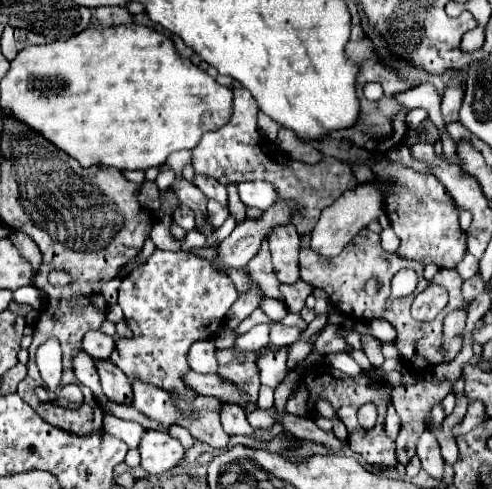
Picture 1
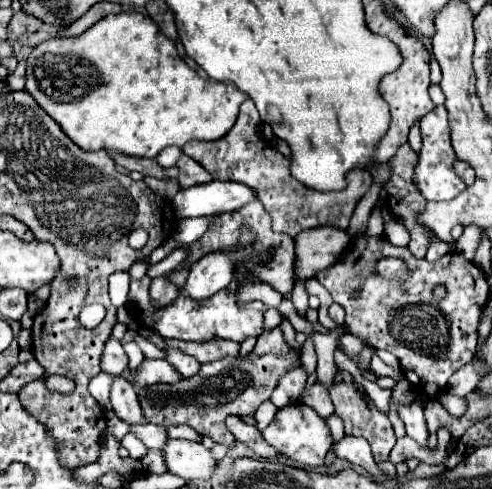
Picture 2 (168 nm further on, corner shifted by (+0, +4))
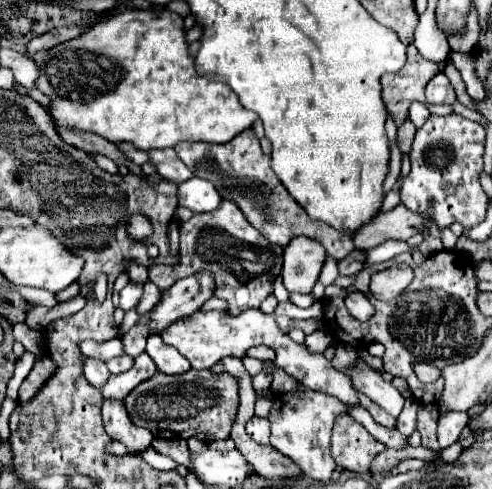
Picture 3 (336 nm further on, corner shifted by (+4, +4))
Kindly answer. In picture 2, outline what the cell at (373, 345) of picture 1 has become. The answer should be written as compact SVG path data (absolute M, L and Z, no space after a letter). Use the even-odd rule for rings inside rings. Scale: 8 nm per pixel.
M405 435L405 437L397 439L397 443L395 443L395 447L393 447L391 455L389 455L389 461L397 465L397 463L407 461L411 457L415 457L419 461L425 461L425 463L443 463L445 461L445 457L435 457L435 451L421 447L419 443L411 441L411 437Z

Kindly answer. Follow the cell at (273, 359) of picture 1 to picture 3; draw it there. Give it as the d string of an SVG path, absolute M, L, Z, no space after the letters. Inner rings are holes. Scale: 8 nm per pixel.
M318 330L305 337L305 345L312 353L323 353L334 341L333 335L325 330Z

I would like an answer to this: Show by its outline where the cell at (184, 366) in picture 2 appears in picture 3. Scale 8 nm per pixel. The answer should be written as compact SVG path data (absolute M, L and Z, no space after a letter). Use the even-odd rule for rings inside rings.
M151 335L147 339L147 353L153 359L153 363L157 365L157 371L161 371L161 373L179 375L179 373L185 373L187 369L191 369L189 361L175 347L163 343L159 339L159 335Z

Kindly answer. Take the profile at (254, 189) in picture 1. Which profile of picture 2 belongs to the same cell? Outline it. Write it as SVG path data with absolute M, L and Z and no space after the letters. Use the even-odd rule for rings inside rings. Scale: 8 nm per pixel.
M211 181L207 185L197 185L197 187L179 191L173 199L173 209L175 209L175 217L177 213L179 217L201 217L201 215L241 209L243 205L247 205L247 201L253 201L253 199L257 197L251 193L251 189L247 189L247 185L239 185L237 181Z

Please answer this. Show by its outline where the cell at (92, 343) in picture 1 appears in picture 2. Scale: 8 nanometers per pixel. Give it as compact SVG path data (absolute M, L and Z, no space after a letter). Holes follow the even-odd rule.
M109 337L101 357L101 371L121 375L125 369L127 369L127 355L123 351L123 345L115 337Z

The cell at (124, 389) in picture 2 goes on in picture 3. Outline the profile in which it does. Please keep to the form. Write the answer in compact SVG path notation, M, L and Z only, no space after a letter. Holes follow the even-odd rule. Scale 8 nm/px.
M105 401L103 403L103 423L105 431L113 441L119 441L127 447L129 455L139 455L143 449L151 447L153 433L143 427L135 427L123 409L123 401Z

